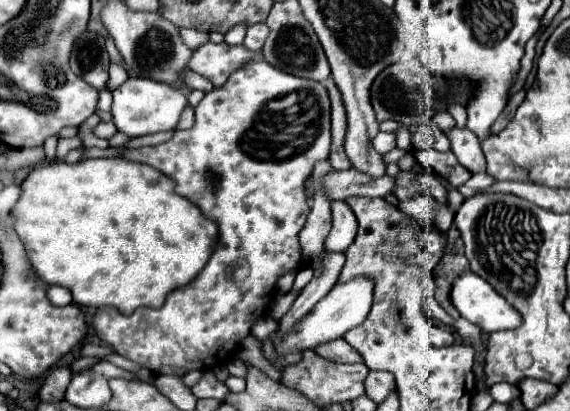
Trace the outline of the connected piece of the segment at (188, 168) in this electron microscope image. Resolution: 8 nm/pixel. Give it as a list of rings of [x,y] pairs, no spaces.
[[[262,60],[248,62],[246,66],[242,66],[240,70],[236,70],[222,88],[208,92],[204,96],[204,100],[194,108],[194,114],[196,114],[196,124],[190,130],[176,130],[174,136],[168,142],[158,144],[158,146],[124,148],[120,152],[120,158],[132,160],[132,162],[150,164],[156,170],[160,170],[162,174],[170,176],[176,182],[178,194],[182,194],[184,198],[192,200],[196,206],[202,208],[202,212],[210,220],[214,220],[218,224],[218,228],[220,228],[218,246],[216,246],[212,258],[208,260],[206,268],[202,270],[202,274],[198,274],[198,278],[190,286],[184,286],[182,290],[174,290],[174,294],[170,294],[170,298],[166,298],[166,302],[164,302],[162,308],[158,308],[158,310],[146,310],[146,308],[142,308],[142,310],[136,310],[130,316],[122,316],[122,314],[118,314],[118,310],[96,310],[96,316],[92,320],[92,328],[94,328],[94,332],[98,334],[98,338],[102,342],[114,346],[118,354],[122,354],[122,356],[126,356],[126,358],[130,358],[130,360],[134,360],[134,362],[150,368],[154,374],[178,374],[178,376],[184,376],[190,370],[202,370],[202,368],[220,366],[220,364],[224,364],[228,360],[226,356],[230,356],[230,352],[250,334],[252,324],[262,314],[266,314],[266,308],[270,304],[270,292],[274,290],[278,278],[282,274],[286,274],[286,272],[300,270],[300,264],[302,264],[302,246],[300,246],[298,234],[304,228],[306,218],[308,218],[308,212],[310,212],[310,206],[308,206],[306,196],[304,196],[304,184],[312,176],[314,164],[318,160],[328,160],[328,156],[330,156],[330,98],[328,98],[326,88],[320,82],[316,82],[316,80],[296,78],[292,74],[286,74],[286,72],[270,66],[268,62],[262,62]]]

